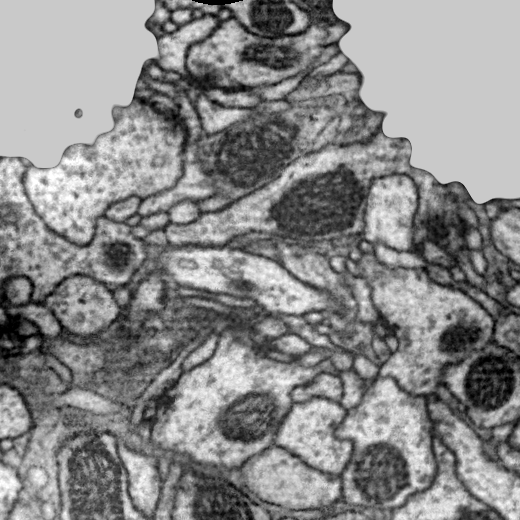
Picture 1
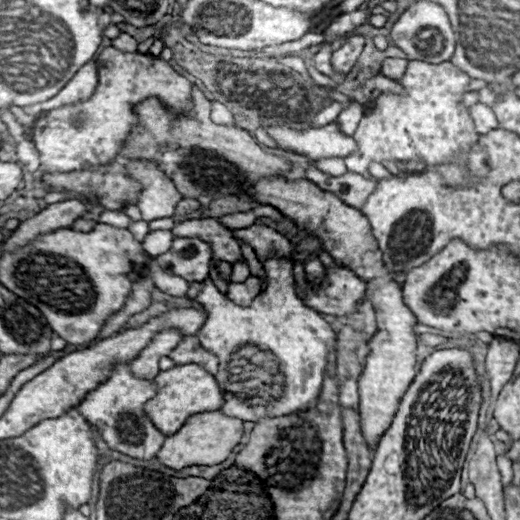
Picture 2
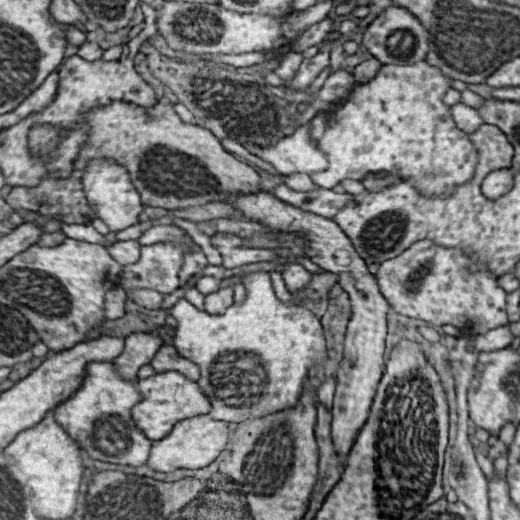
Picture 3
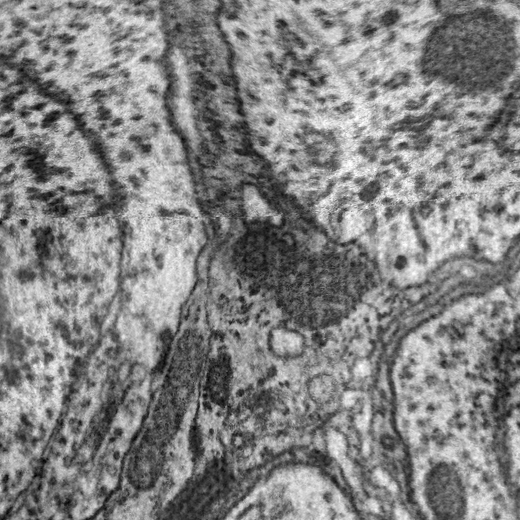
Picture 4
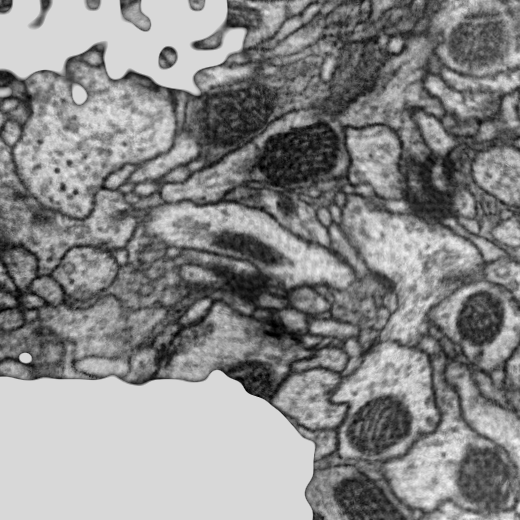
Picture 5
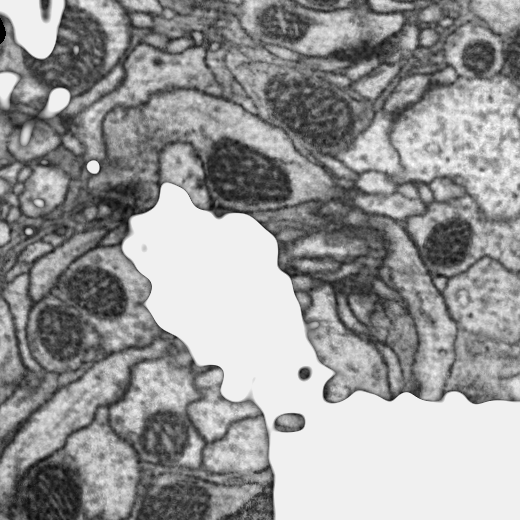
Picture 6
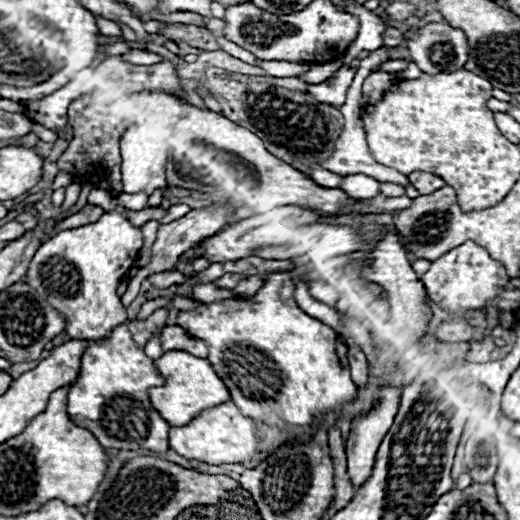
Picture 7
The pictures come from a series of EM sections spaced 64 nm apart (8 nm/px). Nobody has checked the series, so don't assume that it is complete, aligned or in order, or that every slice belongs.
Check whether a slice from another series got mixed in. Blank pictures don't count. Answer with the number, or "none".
4

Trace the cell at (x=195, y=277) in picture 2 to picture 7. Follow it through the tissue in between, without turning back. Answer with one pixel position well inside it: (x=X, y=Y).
(x=171, y=241)

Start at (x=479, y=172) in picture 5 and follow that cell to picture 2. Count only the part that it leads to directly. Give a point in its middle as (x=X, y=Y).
(x=2, y=179)

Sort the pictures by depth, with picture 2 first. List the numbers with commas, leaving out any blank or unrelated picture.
2, 3, 6, 7, 1, 5

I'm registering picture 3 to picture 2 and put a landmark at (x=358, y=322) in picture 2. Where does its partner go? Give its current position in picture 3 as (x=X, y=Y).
(x=337, y=309)

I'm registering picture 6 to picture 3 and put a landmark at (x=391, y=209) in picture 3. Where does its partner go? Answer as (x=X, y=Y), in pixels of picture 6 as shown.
(x=455, y=220)

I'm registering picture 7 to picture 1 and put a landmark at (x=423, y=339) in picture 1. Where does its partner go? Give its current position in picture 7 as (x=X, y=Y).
(x=95, y=280)

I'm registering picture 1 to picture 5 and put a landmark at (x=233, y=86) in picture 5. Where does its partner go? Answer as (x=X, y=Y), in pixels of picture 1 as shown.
(x=248, y=126)

